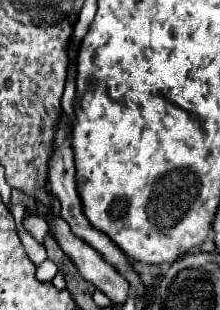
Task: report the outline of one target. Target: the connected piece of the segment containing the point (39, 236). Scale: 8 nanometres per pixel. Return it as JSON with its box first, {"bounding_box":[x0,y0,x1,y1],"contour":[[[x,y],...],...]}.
{"bounding_box":[24,214,48,244],"contour":[[[26,214],[24,216],[24,228],[42,244],[44,242],[44,236],[48,234],[48,224],[44,218],[40,216],[32,216],[32,214]]]}

